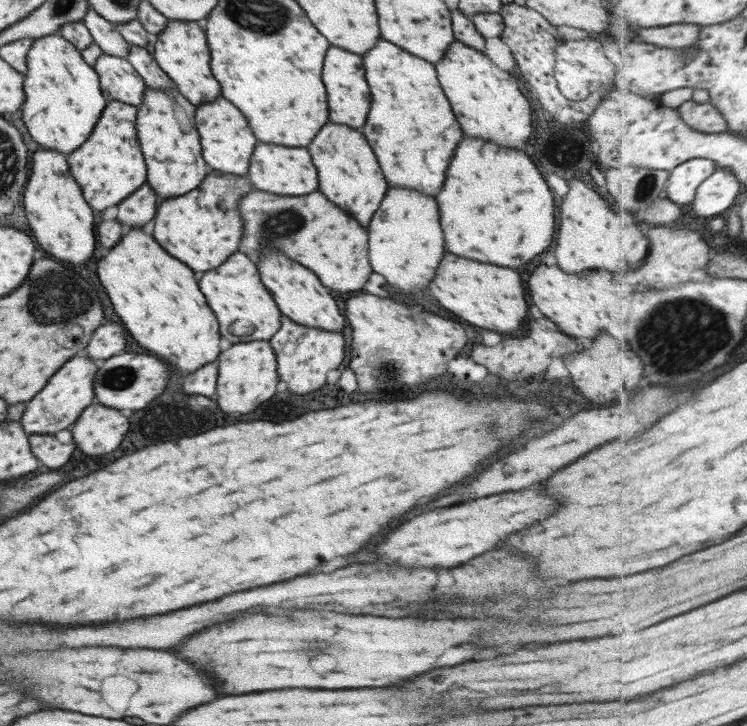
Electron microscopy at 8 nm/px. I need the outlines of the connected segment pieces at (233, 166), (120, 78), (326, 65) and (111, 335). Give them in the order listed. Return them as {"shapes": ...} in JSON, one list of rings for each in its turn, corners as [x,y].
{"shapes":[[[[219,96],[217,102],[213,100],[213,102],[205,102],[205,104],[196,106],[193,120],[199,136],[202,158],[209,169],[237,176],[246,174],[249,168],[249,158],[257,140],[253,138],[241,112]]],[[[101,53],[92,68],[98,76],[101,94],[106,102],[119,100],[134,107],[141,104],[146,86],[126,58]]],[[[329,46],[323,60],[321,80],[327,90],[327,106],[329,106],[329,122],[343,126],[363,126],[365,114],[370,106],[370,92],[364,77],[364,68],[360,56],[349,54],[337,46]]],[[[105,324],[93,332],[91,340],[87,342],[81,353],[100,363],[117,352],[121,352],[123,348],[125,348],[125,334],[123,334],[121,326]]]]}

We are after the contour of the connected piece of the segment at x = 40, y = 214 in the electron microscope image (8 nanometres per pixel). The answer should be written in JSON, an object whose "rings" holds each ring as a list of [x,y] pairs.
{"rings":[[[37,150],[31,156],[31,176],[27,178],[27,188],[23,190],[23,208],[25,218],[29,222],[29,230],[37,242],[37,246],[47,252],[51,258],[69,262],[73,266],[85,264],[95,250],[93,238],[93,210],[85,204],[79,186],[69,174],[65,156],[49,150]]]}

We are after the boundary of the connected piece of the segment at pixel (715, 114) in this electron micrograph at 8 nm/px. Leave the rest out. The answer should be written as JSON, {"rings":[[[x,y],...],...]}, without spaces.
{"rings":[[[685,101],[678,107],[681,110],[681,116],[693,130],[705,132],[705,134],[717,134],[719,132],[729,131],[729,124],[723,118],[723,114],[709,102],[699,104]]]}

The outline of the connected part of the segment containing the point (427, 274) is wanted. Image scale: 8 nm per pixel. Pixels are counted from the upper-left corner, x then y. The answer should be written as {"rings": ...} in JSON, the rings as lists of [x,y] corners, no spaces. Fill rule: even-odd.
{"rings":[[[386,190],[377,210],[370,218],[367,232],[367,256],[371,270],[381,274],[401,298],[411,298],[417,290],[427,288],[443,256],[442,230],[439,230],[435,198],[413,190]]]}

